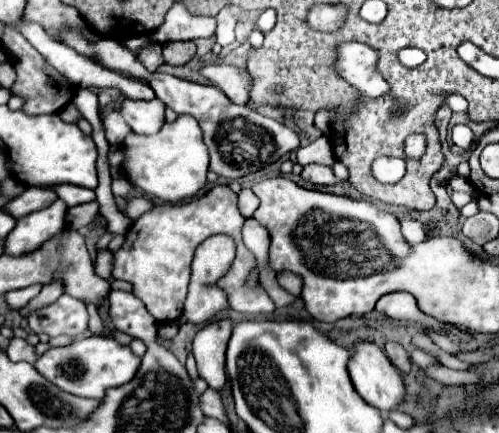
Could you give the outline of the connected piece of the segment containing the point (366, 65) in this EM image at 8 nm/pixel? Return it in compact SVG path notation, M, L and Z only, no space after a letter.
M345 42L337 48L337 72L361 92L357 102L389 92L389 84L377 72L377 60L379 52L361 42Z

